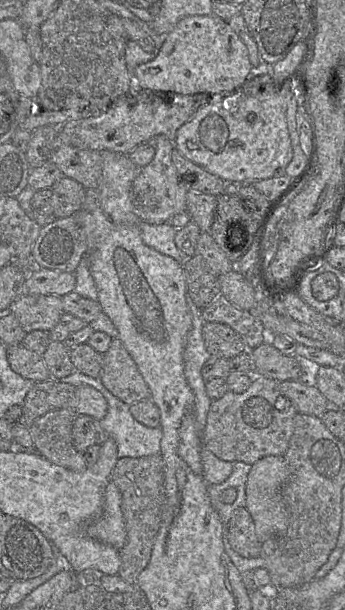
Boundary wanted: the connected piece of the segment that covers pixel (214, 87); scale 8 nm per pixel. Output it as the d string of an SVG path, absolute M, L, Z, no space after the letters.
M189 16L181 19L166 35L165 41L155 59L139 65L133 72L134 83L142 89L172 92L181 95L226 94L239 89L251 76L252 65L248 50L228 22L216 17Z

